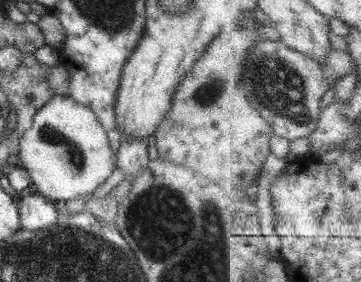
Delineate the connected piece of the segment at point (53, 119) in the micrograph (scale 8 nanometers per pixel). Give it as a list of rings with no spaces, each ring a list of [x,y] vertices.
[[[56,94],[36,111],[30,127],[20,135],[17,156],[28,173],[31,191],[46,200],[65,202],[78,195],[90,197],[112,173],[115,162],[108,137],[94,112],[67,96]]]

